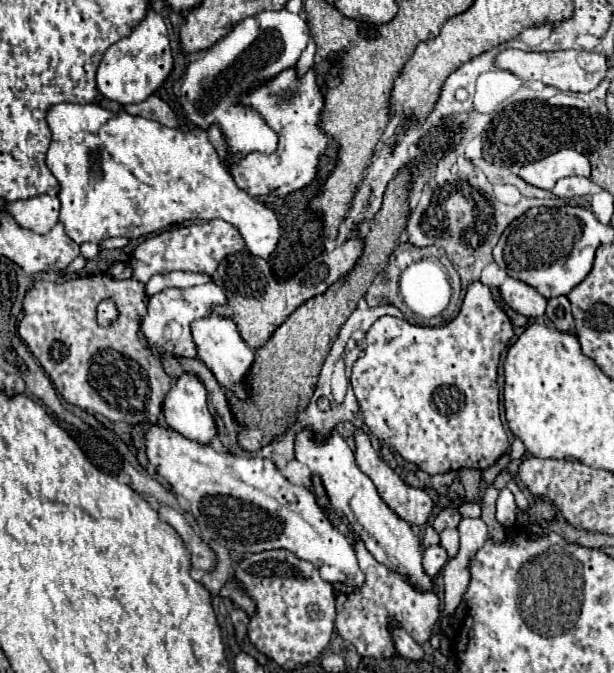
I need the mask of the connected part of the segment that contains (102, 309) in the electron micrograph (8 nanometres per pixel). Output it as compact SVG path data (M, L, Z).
M102 301L98 305L98 321L100 325L108 325L108 321L116 319L116 307L112 305L112 301Z

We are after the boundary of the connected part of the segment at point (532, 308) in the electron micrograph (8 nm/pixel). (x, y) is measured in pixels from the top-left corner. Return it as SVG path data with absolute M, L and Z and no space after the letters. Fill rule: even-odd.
M508 277L508 279L500 285L500 293L502 293L502 299L504 299L514 311L518 311L520 315L534 317L534 319L544 315L546 299L544 299L536 289L532 289L530 285L526 285L526 283L518 281L518 279Z

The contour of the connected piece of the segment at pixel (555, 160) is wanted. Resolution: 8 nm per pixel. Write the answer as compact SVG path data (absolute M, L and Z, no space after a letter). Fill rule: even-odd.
M560 149L540 161L528 163L518 173L526 183L542 189L552 189L558 179L568 175L590 177L590 161L574 149Z

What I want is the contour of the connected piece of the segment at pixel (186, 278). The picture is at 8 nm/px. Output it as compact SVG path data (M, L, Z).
M176 271L174 273L174 287L178 289L184 289L184 287L194 287L194 285L202 285L202 283L208 283L210 281L210 275L198 275L198 273L182 273L182 271Z

